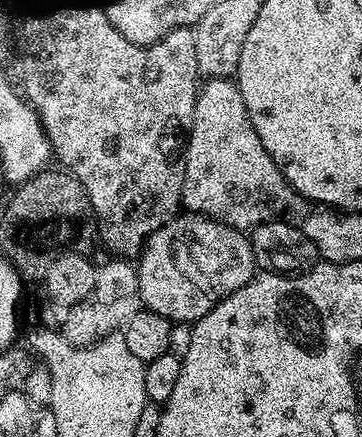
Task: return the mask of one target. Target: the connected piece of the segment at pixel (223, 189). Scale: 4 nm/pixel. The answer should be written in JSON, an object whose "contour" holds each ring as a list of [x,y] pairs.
{"contour":[[[231,78],[208,79],[197,97],[198,116],[199,121],[191,128],[191,145],[187,148],[191,161],[187,164],[187,172],[185,168],[185,179],[181,184],[182,203],[184,200],[192,213],[240,230],[254,230],[257,225],[271,224],[274,220],[294,221],[295,211],[304,207],[305,201],[281,174],[269,150],[261,146],[261,138],[245,110],[245,98],[241,98],[238,83]]]}

